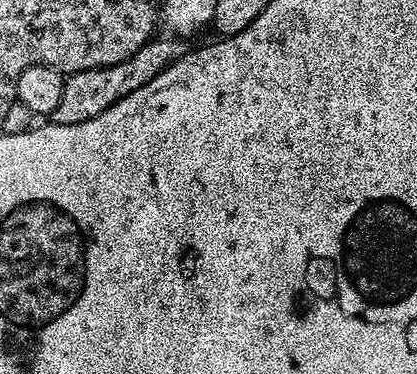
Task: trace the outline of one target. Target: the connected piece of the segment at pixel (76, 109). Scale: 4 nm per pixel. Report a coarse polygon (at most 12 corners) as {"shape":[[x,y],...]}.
{"shape":[[153,39],[130,59],[67,74],[58,107],[86,123],[184,56],[180,39]]}

